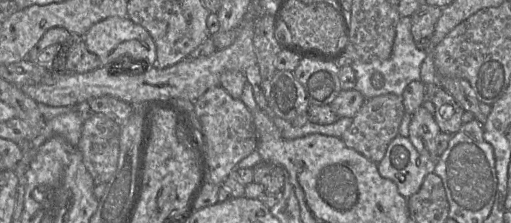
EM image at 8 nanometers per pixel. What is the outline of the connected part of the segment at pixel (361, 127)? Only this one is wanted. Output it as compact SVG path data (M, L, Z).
M385 94L365 99L341 139L349 148L359 152L370 161L379 163L384 157L389 143L399 135L399 127L404 114L402 95Z

